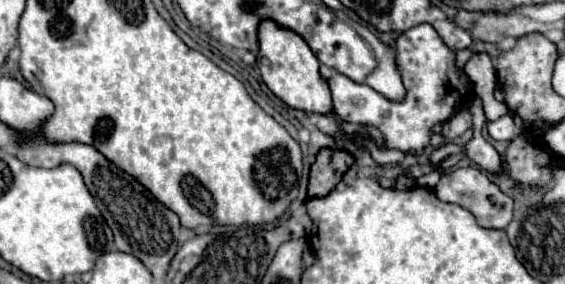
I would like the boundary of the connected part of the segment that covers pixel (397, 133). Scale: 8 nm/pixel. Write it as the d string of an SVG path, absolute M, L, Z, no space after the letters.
M428 22L402 32L396 40L394 54L396 54L396 68L406 88L406 96L400 102L392 102L384 98L368 84L358 84L340 72L336 72L328 80L328 86L332 92L334 112L342 120L376 126L384 136L386 150L396 148L408 154L428 148L432 126L444 124L462 106L470 104L470 100L474 98L474 90L464 70L458 68L456 64L456 52L442 42L434 26Z

